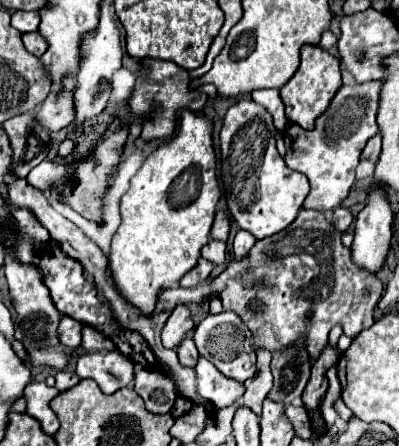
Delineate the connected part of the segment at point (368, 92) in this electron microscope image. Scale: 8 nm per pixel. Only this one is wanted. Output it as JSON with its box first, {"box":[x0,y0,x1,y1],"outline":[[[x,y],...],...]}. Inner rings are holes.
{"box":[283,81,383,213],"outline":[[[383,81],[353,85],[353,87],[343,85],[333,97],[329,109],[317,119],[315,129],[305,131],[299,125],[289,125],[287,131],[283,133],[287,145],[287,155],[285,155],[287,167],[303,173],[311,185],[311,191],[303,203],[305,209],[327,213],[339,207],[347,199],[355,183],[355,169],[359,165],[361,151],[367,139],[371,139],[379,131],[375,115],[379,107],[381,85]]]}

